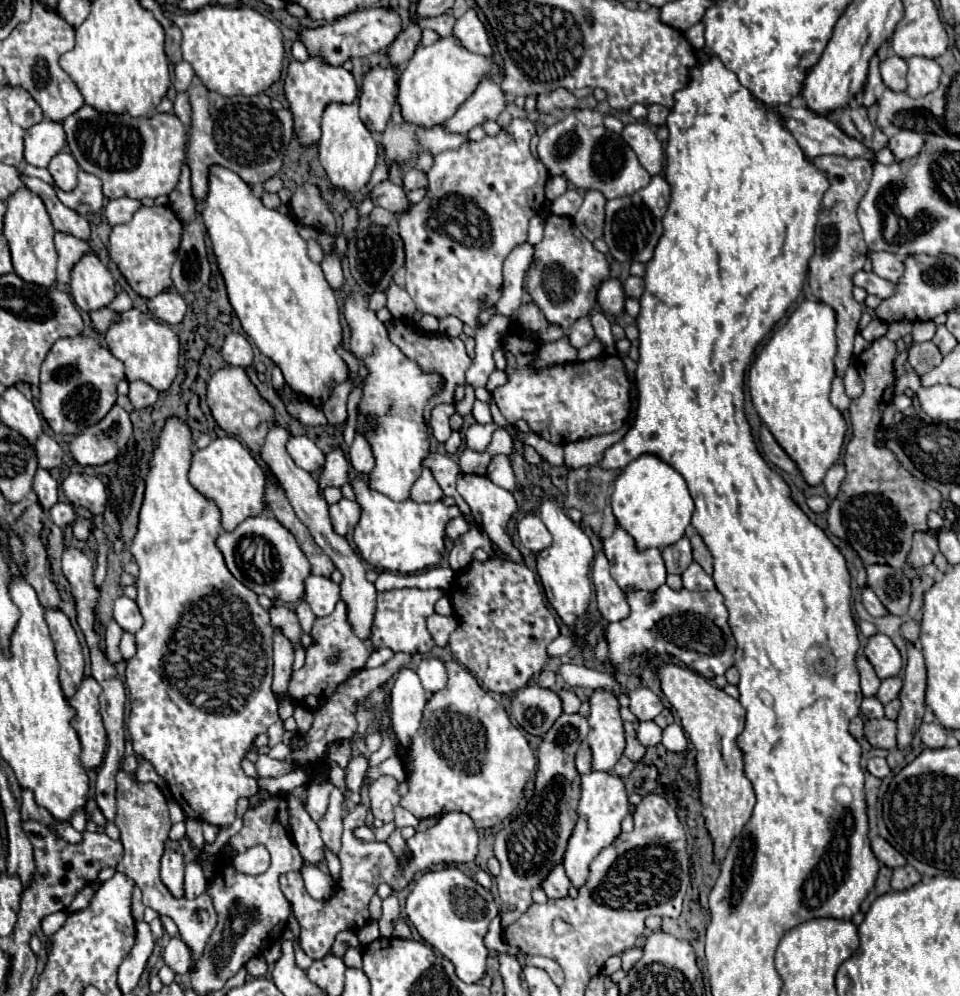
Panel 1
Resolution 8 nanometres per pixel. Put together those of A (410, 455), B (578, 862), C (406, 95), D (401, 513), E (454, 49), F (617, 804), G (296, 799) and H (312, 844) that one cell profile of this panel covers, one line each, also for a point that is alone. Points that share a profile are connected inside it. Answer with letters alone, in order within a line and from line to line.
A
B F
C E
D
G H

